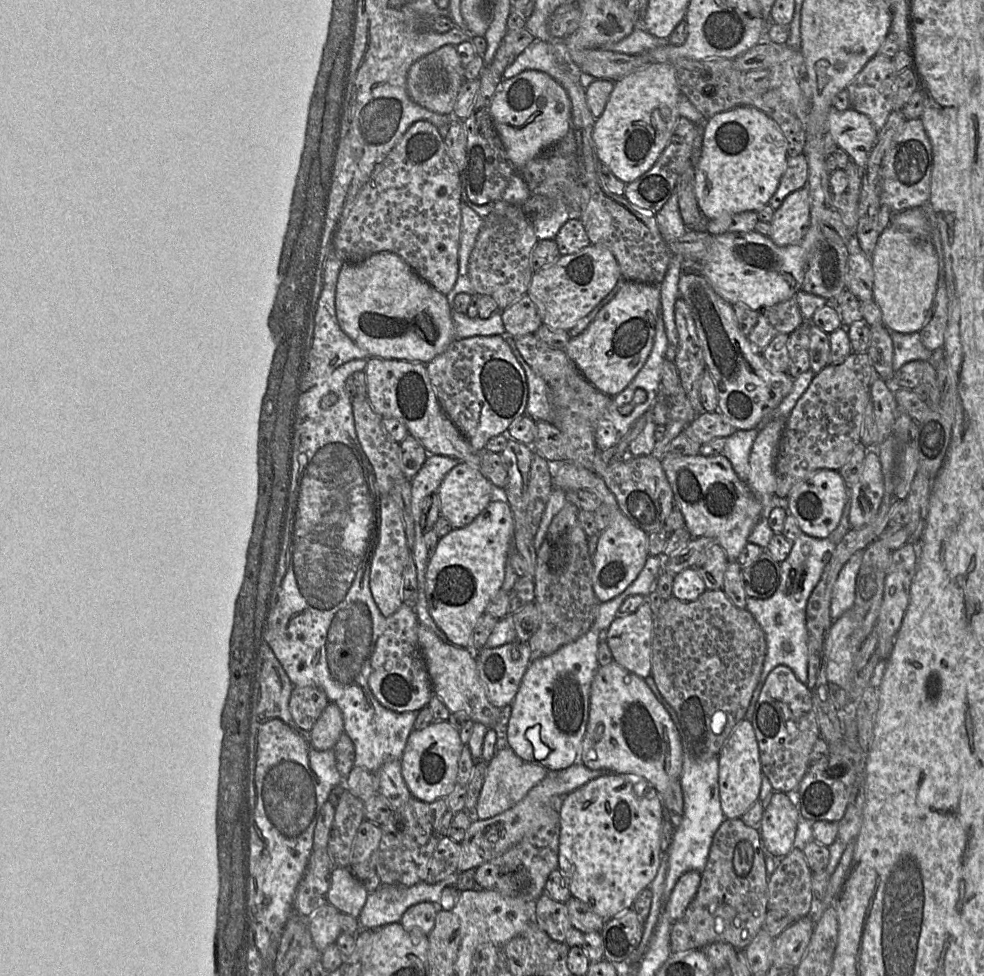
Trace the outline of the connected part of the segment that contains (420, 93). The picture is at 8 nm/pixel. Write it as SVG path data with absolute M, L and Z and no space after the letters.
M445 45L411 66L407 76L407 92L424 108L435 113L451 115L464 82L464 66L456 47Z

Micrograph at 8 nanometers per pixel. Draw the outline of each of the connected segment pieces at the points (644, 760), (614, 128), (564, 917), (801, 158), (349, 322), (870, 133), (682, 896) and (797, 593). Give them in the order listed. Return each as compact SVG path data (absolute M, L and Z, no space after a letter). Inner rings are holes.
M614 661L599 667L594 675L589 700L589 717L578 761L591 770L641 776L650 782L660 795L665 793L673 781L680 779L682 774L683 748L669 713L642 677Z
M671 63L650 64L614 83L606 107L595 121L593 140L598 159L622 182L631 183L651 169L668 145L680 117L678 110L680 93Z
M545 892L535 901L534 921L543 931L545 931L550 936L551 939L556 942L564 942L567 932L573 928L565 903L553 900Z
M804 154L788 156L786 169L768 205L773 210L778 209L789 194L807 186L807 184L808 162Z
M391 252L375 253L360 263L343 263L337 281L335 310L342 330L370 357L427 364L457 339L447 295L420 278L402 258Z
M832 107L826 124L827 132L837 146L845 150L860 168L865 169L878 135L870 119L851 107L844 111Z
M688 871L679 878L664 905L664 911L669 915L671 923L675 923L682 918L686 908L698 891L700 881L701 873L697 871Z
M802 533L792 542L788 557L780 563L781 580L776 592L767 599L748 597L746 610L755 618L765 633L767 651L762 674L758 684L764 684L769 673L778 665L789 667L804 684L808 680L808 646L806 629L806 606L812 590L819 582L825 565L831 559L836 543L828 538L815 538ZM789 642L792 651L783 650L783 644Z

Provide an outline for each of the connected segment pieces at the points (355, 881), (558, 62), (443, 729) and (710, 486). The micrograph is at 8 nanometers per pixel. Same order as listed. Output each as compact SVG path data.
M334 866L331 870L331 885L327 902L340 912L358 918L369 892L349 868Z
M535 39L504 71L503 79L510 79L524 71L535 70L560 79L560 66L569 60L569 50L564 42Z
M433 721L424 729L412 730L400 758L401 773L412 797L423 802L447 797L457 783L462 746L459 731L448 721Z
M665 453L660 459L671 485L674 500L685 519L685 527L692 537L709 537L721 545L728 562L737 561L749 542L748 537L762 517L762 504L734 471L723 455L705 457L701 454L684 456Z

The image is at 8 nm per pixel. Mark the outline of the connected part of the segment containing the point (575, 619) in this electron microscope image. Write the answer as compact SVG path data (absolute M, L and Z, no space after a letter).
M568 501L552 519L537 550L533 581L535 602L539 610L539 627L527 642L531 649L531 662L553 654L586 634L597 615L600 601L592 586L592 556L588 536L578 519L579 513L580 509Z

